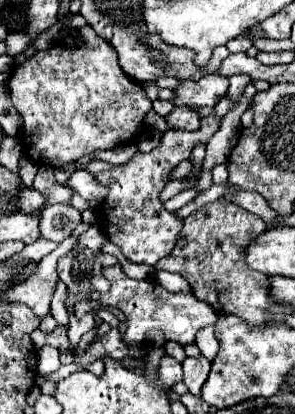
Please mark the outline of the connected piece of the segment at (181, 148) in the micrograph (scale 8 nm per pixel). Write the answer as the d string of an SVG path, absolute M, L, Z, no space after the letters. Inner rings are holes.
M207 115L201 119L201 127L197 131L167 131L161 145L151 153L137 151L127 165L113 167L111 171L97 175L97 179L111 189L99 211L97 225L107 233L111 243L115 243L129 261L155 265L175 247L183 221L163 209L159 193L165 187L169 173L179 165L179 161L189 159L191 151L197 145L207 145L207 141L217 133L219 125L221 117Z

